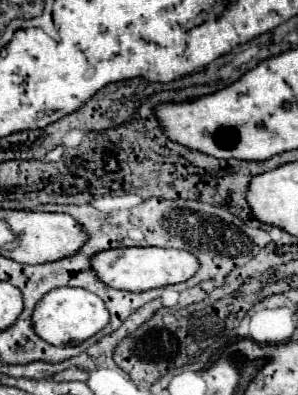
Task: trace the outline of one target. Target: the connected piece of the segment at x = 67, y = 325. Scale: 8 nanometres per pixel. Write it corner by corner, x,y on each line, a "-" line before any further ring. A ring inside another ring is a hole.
56,288
50,290
38,304
32,314
34,320
34,330
52,346
76,346
82,344
84,340
92,338
98,334
102,328
108,326
110,322
110,312
106,310
104,302
84,290
84,288

